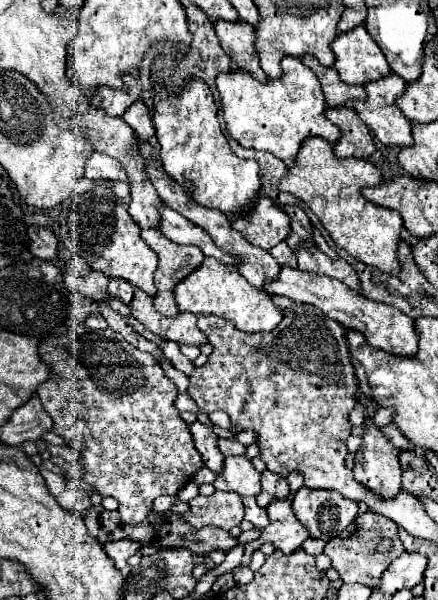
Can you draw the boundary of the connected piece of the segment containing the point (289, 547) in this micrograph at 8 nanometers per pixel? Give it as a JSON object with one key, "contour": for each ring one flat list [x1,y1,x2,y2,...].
{"contour":[[274,500,266,508,266,512,270,524,262,530,262,536,258,540,244,545,245,550,240,566,249,565,252,552,259,549,262,542,270,542,282,554,292,554,308,538,308,530,296,520,290,500]]}

